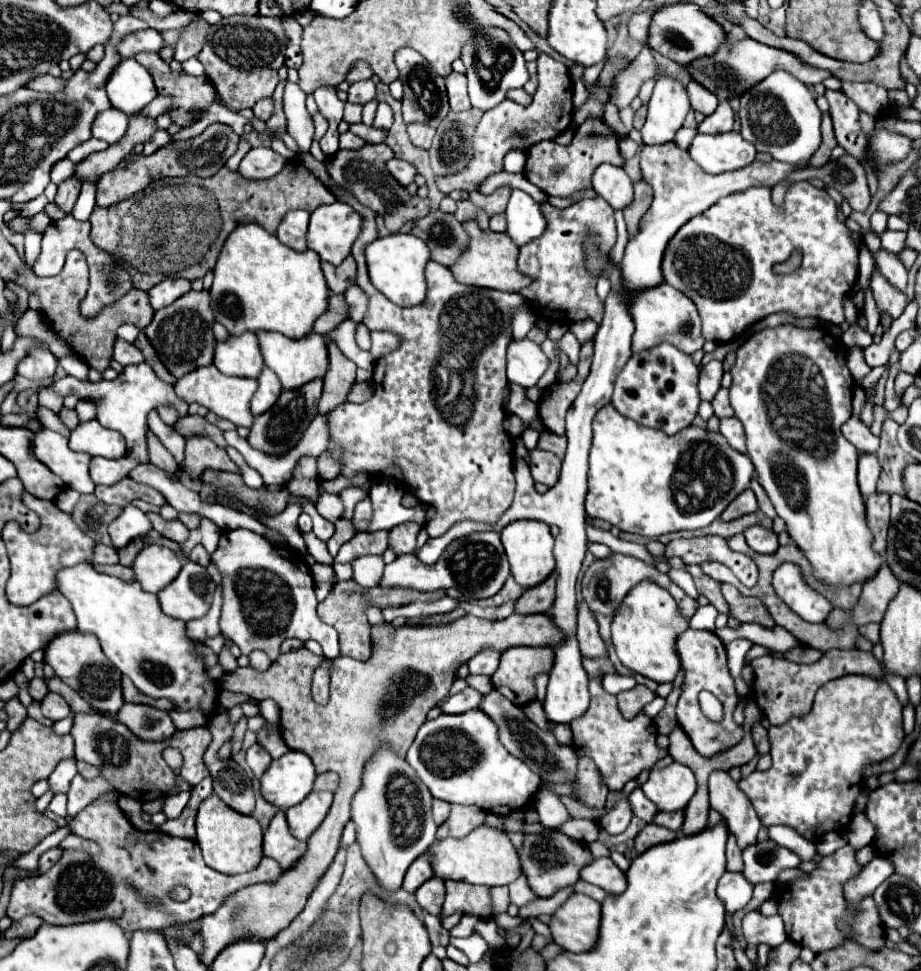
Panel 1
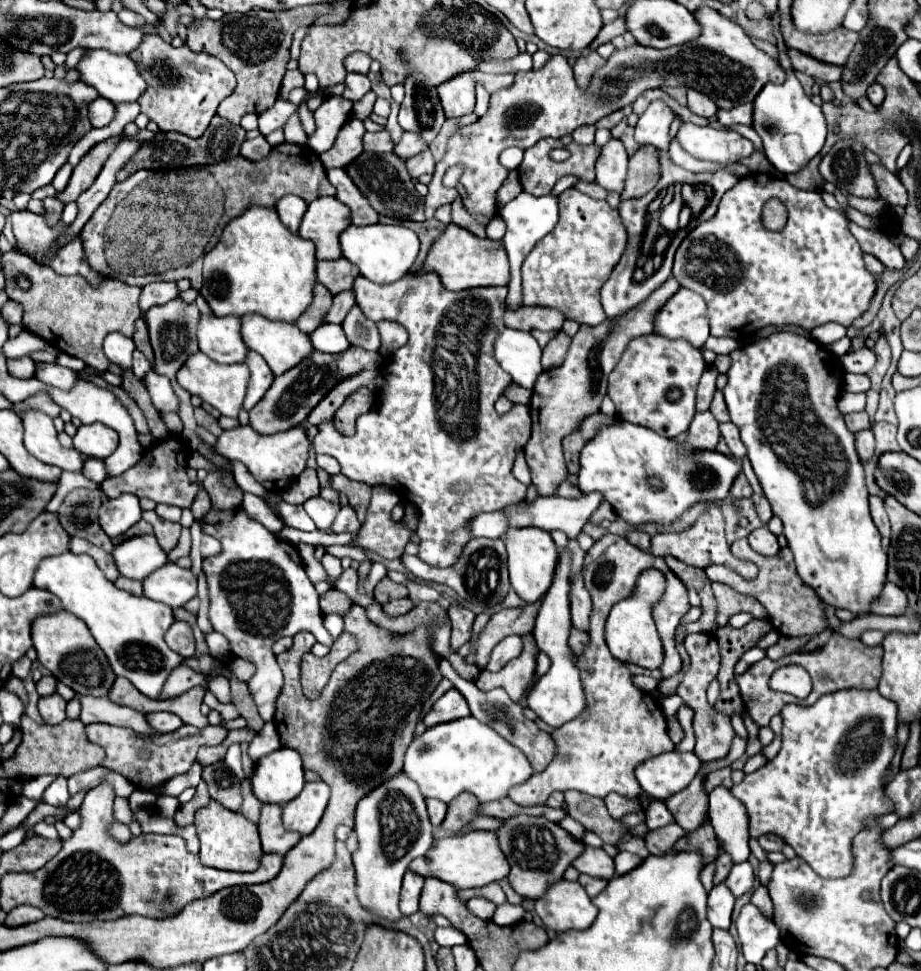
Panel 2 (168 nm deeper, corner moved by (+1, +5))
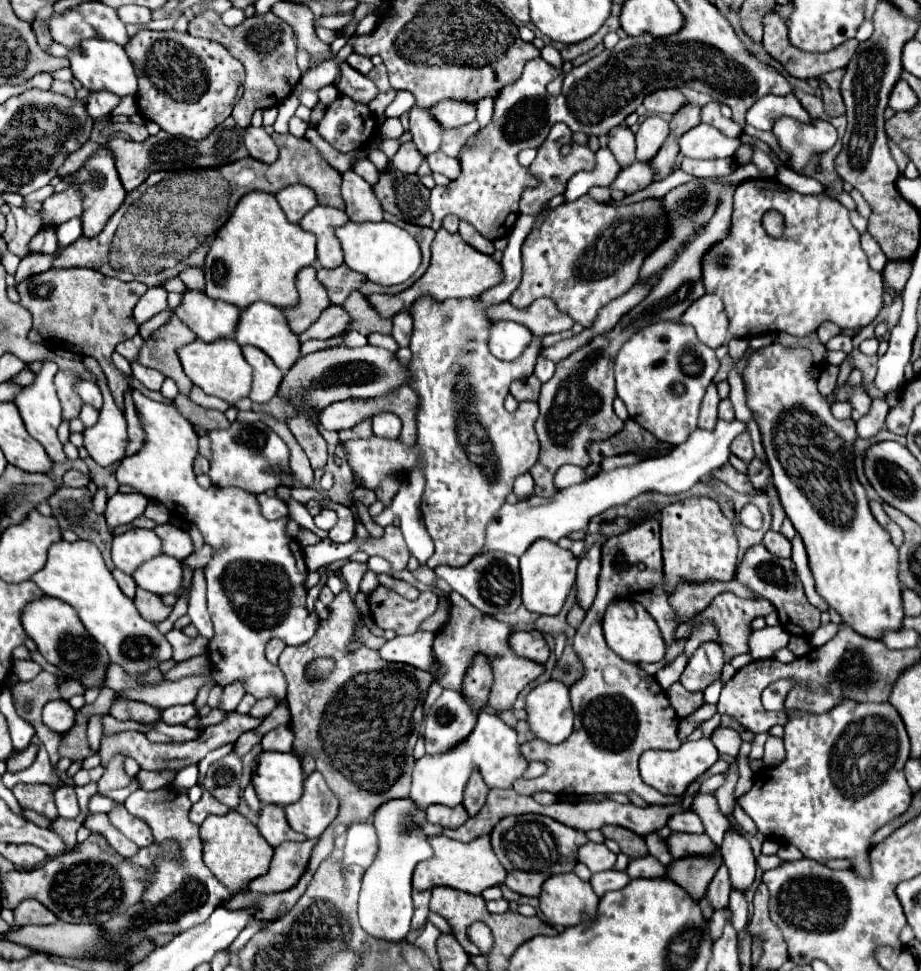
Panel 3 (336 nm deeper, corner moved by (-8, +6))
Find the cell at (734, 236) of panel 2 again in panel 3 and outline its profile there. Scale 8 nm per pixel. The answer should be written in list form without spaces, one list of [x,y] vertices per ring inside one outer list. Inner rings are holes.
[[[772,178],[746,180],[736,188],[730,234],[704,256],[702,270],[706,292],[724,300],[730,316],[730,336],[752,338],[772,334],[774,330],[792,336],[808,336],[826,320],[840,328],[854,330],[868,326],[882,308],[882,274],[868,266],[864,250],[860,248],[860,234],[850,224],[848,210],[828,194],[806,196]],[[770,210],[780,212],[786,220],[780,238],[768,236],[762,228],[762,216]]]

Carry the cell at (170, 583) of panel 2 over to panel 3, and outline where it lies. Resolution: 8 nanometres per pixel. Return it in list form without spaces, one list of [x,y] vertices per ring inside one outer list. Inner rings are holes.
[[[154,556],[154,560],[146,560],[142,568],[136,568],[132,574],[136,584],[148,592],[154,592],[158,596],[162,594],[176,594],[182,584],[182,566],[180,560],[172,556]]]

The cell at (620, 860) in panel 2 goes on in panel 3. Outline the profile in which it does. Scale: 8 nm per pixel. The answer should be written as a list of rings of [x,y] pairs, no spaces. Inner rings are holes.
[[[646,856],[646,858],[630,860],[626,874],[632,880],[636,880],[636,878],[660,878],[660,876],[666,876],[666,868],[654,856]]]

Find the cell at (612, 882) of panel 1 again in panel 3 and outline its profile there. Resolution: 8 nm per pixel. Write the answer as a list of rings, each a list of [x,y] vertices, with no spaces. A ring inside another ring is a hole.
[[[586,842],[578,850],[578,860],[590,868],[590,872],[604,872],[610,870],[616,862],[616,854],[612,854],[604,844]]]

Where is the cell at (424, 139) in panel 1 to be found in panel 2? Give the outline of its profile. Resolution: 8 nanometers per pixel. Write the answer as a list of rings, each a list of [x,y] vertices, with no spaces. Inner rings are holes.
[[[403,133],[403,137],[401,137],[401,141],[395,145],[395,153],[401,157],[401,159],[409,159],[409,157],[413,157],[413,155],[417,155],[417,153],[421,153],[423,149],[427,149],[427,143],[417,135],[417,133]]]

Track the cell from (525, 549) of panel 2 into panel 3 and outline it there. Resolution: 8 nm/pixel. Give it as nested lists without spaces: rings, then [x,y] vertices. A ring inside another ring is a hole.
[[[536,540],[528,548],[528,552],[524,552],[524,556],[520,556],[522,602],[524,602],[524,606],[530,612],[536,612],[540,616],[558,614],[562,610],[562,604],[566,602],[572,586],[574,586],[576,566],[578,566],[578,560],[572,556],[570,550],[564,550],[550,540]]]

